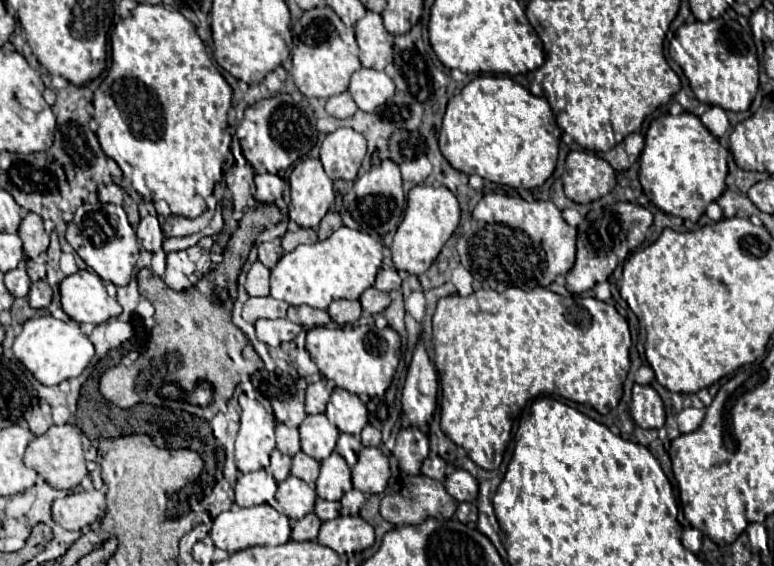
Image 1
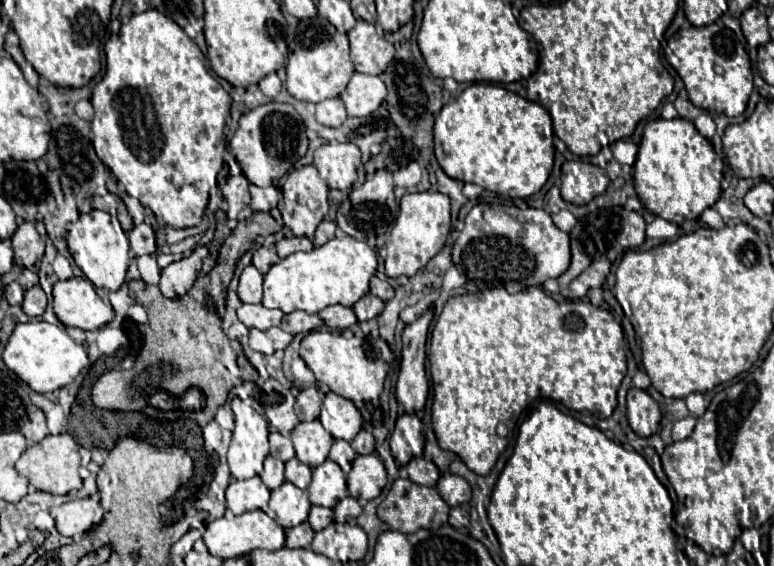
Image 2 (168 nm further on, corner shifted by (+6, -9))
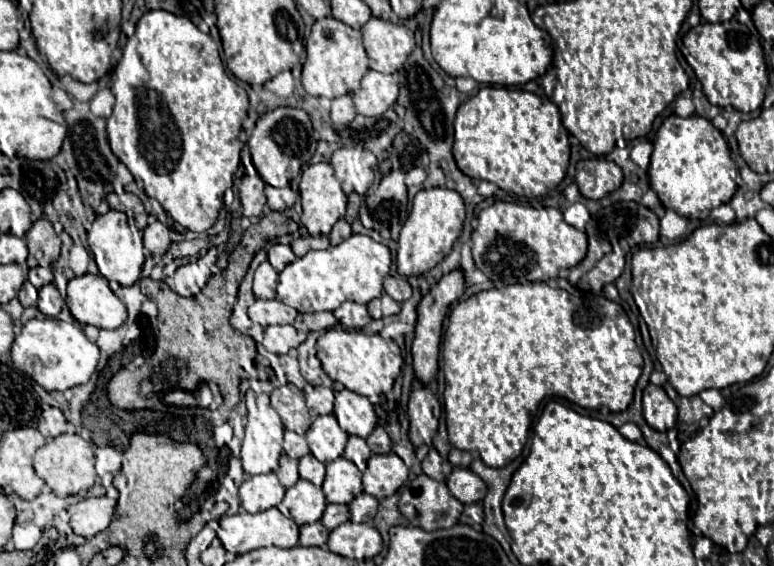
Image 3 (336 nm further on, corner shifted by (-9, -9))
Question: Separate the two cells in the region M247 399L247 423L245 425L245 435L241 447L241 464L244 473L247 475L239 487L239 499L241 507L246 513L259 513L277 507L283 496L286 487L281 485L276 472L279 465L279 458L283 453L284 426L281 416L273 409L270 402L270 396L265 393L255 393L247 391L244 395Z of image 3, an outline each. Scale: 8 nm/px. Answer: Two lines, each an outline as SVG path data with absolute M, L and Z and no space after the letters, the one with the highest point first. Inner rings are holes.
M247 391L244 395L247 399L247 423L245 425L245 435L241 447L241 464L244 473L248 476L261 475L267 472L277 472L279 458L283 453L284 426L281 416L273 409L270 402L270 396L265 393L255 393Z
M267 472L261 475L246 476L239 489L241 507L246 513L259 513L277 507L286 487L281 485L276 472Z

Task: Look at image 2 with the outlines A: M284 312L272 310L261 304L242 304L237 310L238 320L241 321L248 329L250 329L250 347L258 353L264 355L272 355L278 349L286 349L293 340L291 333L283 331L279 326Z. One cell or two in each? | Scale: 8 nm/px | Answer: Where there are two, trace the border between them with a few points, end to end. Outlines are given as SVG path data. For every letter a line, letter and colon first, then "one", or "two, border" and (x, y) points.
A: two, border (278, 326), (273, 325), (265, 330), (255, 327), (250, 329)

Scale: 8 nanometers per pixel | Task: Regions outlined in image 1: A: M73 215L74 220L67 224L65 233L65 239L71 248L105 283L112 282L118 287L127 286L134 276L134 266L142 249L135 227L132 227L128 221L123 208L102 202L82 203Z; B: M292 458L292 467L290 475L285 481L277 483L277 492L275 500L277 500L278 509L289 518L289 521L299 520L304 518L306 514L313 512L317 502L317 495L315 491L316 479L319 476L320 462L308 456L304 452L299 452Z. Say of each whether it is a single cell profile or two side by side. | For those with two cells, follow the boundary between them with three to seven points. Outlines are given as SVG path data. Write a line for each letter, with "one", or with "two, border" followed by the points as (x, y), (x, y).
A: one
B: two, border (290, 475), (299, 477), (313, 486)

